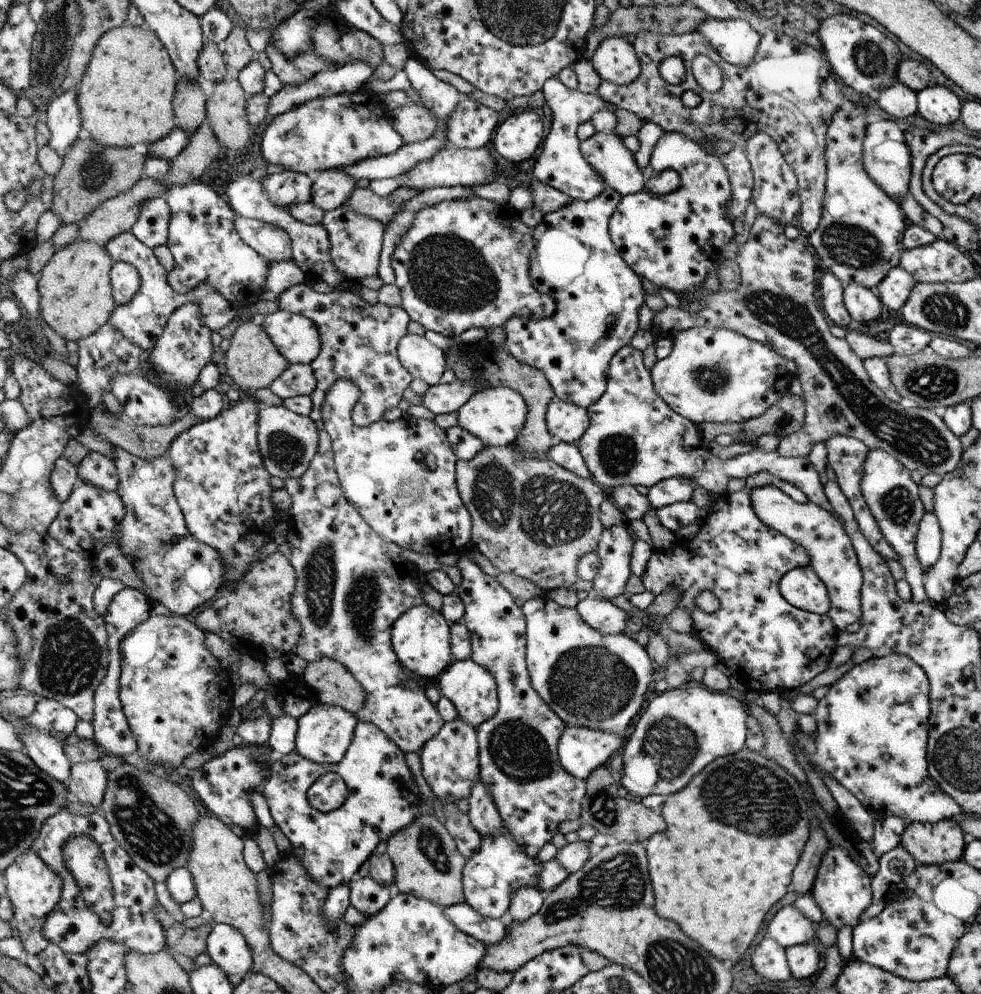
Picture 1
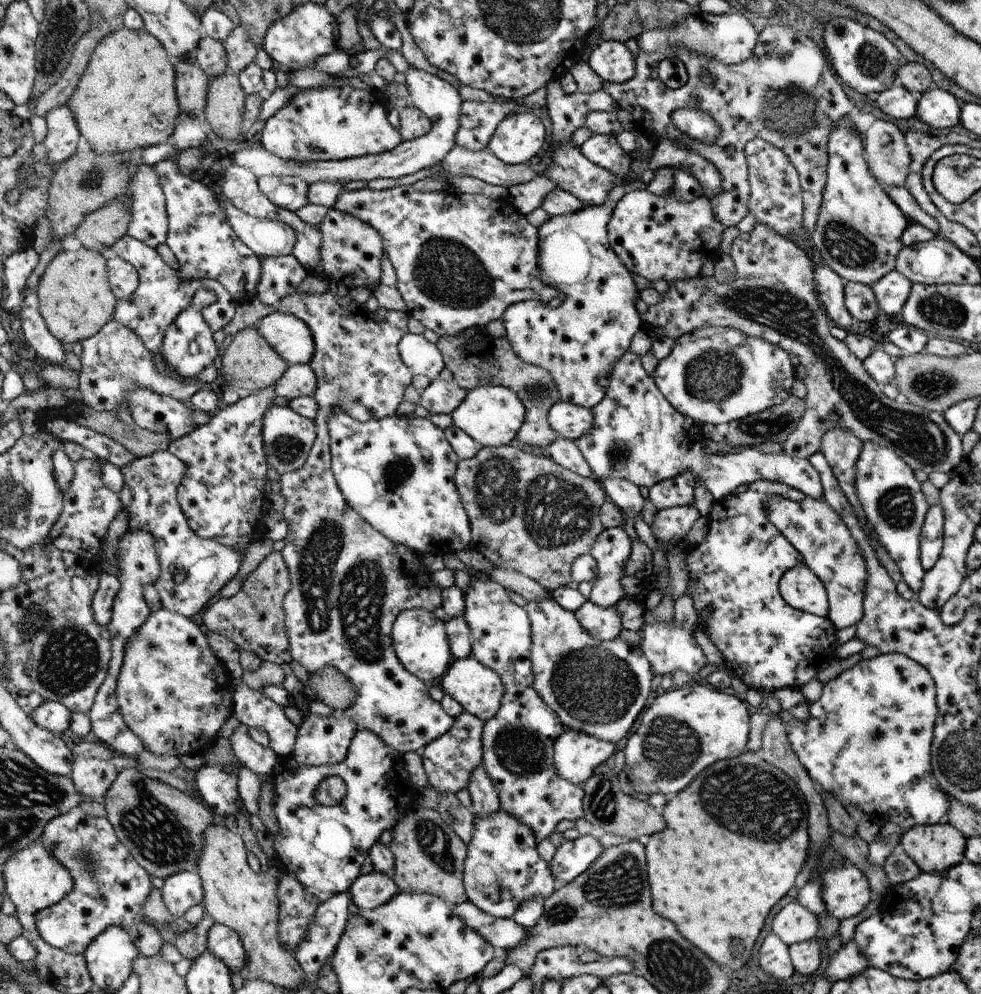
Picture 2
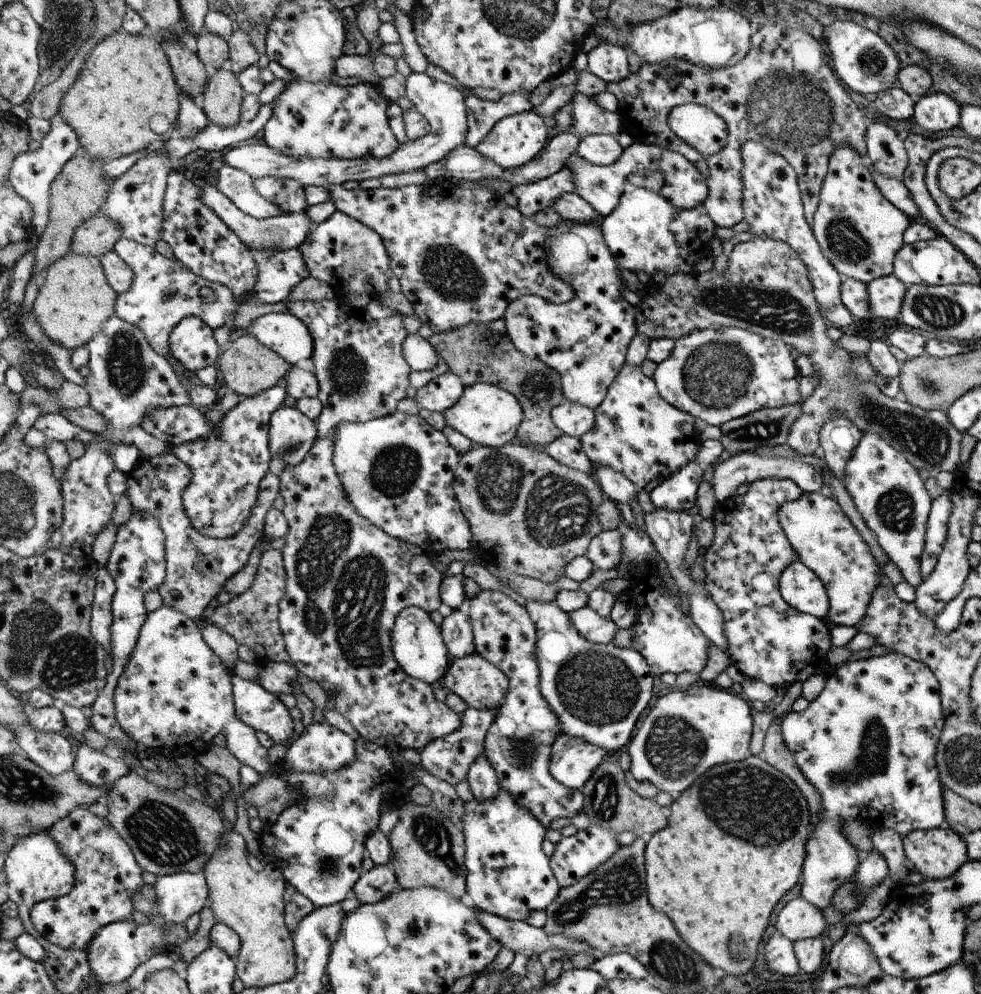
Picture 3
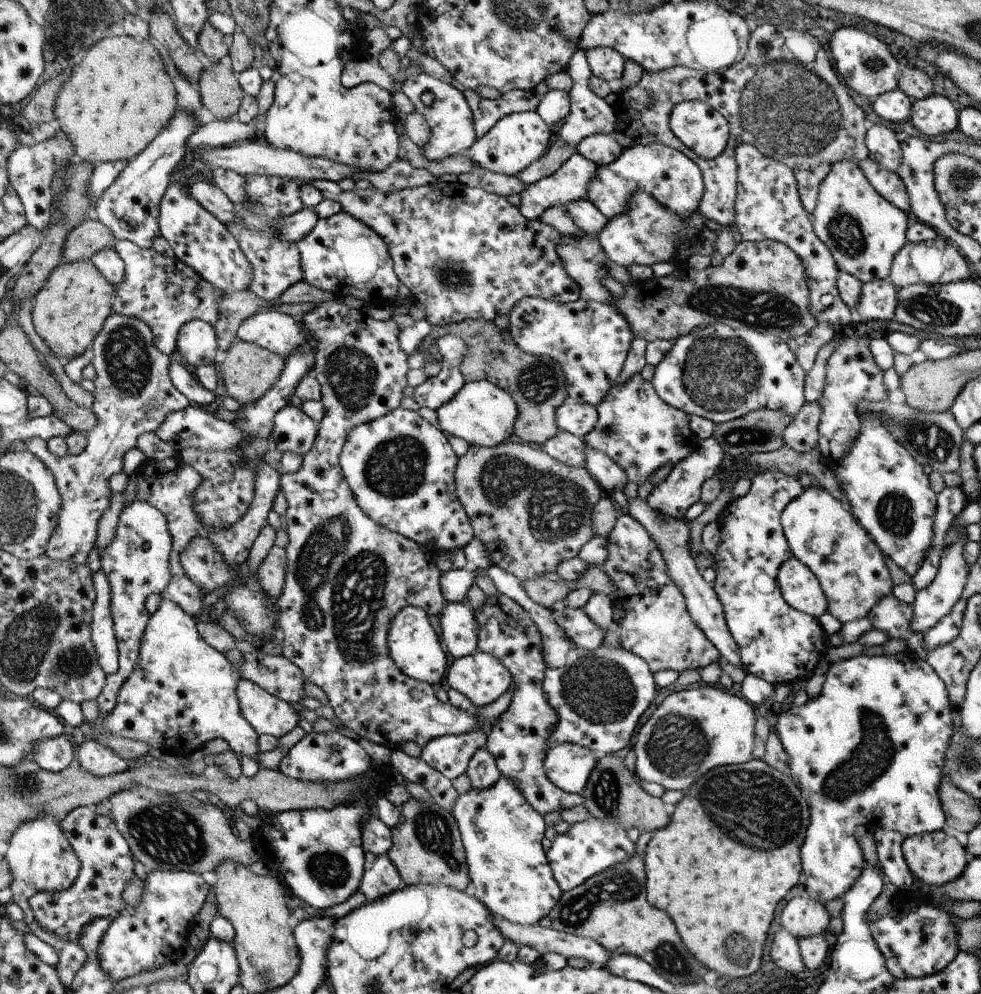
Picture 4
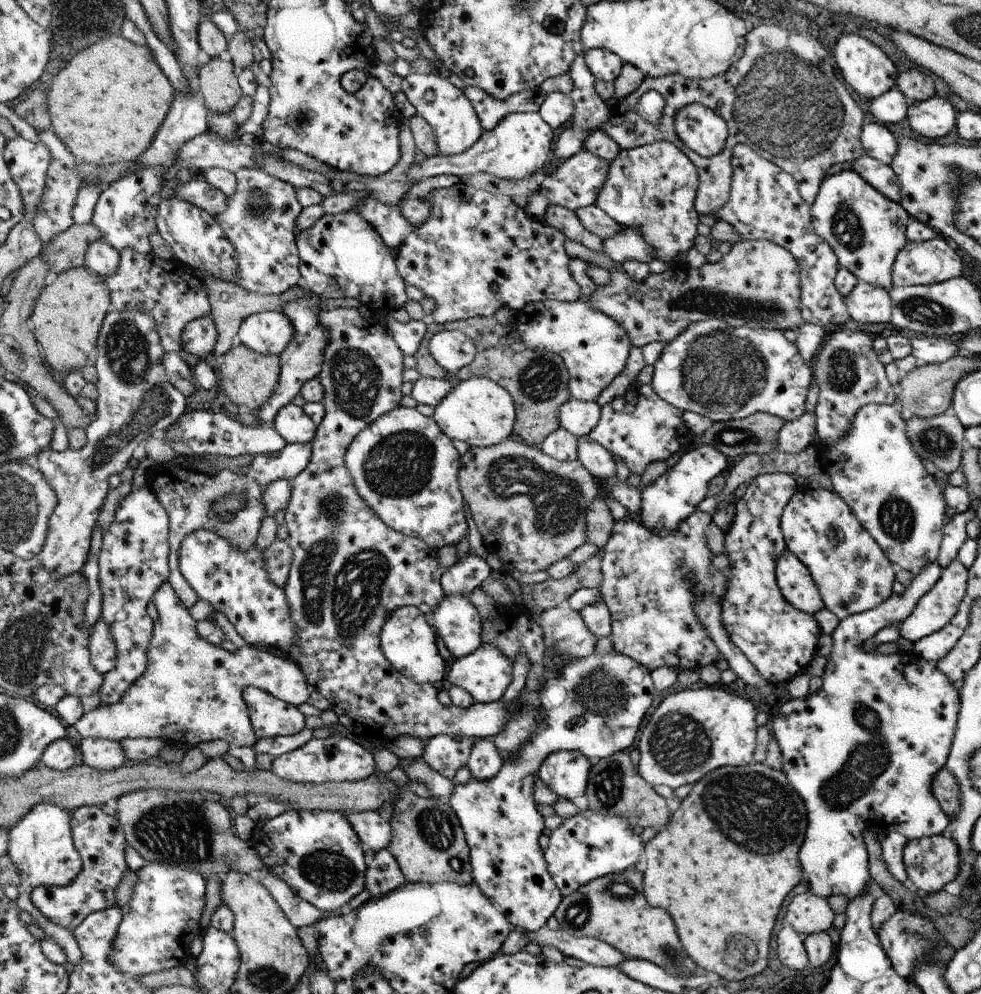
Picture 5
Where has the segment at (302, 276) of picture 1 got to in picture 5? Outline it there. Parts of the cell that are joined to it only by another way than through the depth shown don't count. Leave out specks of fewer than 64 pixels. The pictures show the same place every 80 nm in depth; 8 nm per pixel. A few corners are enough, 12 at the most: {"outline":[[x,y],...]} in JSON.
{"outline":[[254,168],[215,217],[238,252],[236,286],[301,284],[298,190]]}

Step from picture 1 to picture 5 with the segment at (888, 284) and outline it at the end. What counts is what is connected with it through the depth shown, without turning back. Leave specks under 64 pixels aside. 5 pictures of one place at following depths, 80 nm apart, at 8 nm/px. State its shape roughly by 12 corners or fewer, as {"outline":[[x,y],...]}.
{"outline":[[859,281],[844,297],[850,318],[891,320],[886,288]]}

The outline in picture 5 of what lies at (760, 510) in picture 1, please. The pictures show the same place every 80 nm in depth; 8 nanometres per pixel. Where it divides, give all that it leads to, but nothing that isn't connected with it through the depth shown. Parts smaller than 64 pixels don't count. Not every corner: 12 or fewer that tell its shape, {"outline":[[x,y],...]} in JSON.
{"outline":[[799,488],[787,550],[839,620],[892,596],[897,568],[838,493]]}

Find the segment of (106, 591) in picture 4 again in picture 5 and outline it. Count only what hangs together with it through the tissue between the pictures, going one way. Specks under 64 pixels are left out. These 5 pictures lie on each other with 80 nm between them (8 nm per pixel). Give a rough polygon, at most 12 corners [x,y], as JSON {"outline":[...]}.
{"outline":[[104,618],[91,637],[92,664],[106,675],[116,666],[116,644]]}

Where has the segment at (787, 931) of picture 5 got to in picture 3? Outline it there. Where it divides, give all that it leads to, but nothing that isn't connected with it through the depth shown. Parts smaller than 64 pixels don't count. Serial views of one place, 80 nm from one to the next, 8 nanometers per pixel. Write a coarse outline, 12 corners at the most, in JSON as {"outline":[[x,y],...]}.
{"outline":[[776,931],[764,946],[769,970],[794,976],[794,942]]}

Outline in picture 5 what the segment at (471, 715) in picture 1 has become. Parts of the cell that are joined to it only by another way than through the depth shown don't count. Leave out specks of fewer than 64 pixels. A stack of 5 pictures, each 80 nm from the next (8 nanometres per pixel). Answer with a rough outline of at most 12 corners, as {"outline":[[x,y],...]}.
{"outline":[[494,644],[450,663],[447,685],[474,703],[503,699],[513,661]]}

